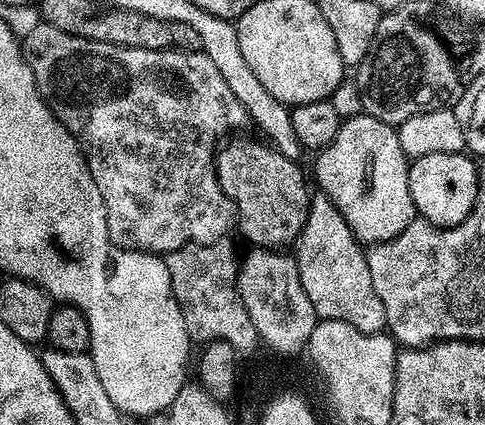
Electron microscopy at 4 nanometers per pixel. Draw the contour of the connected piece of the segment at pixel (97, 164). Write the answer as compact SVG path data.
M41 21L31 30L25 38L20 40L21 54L25 64L31 69L35 77L37 91L41 99L51 109L63 126L70 131L81 144L89 161L89 172L95 177L95 185L99 185L99 197L103 197L105 215L109 218L109 236L116 247L125 251L147 251L150 255L162 257L170 251L185 247L189 243L204 243L213 245L216 239L221 239L228 233L229 227L234 226L235 212L233 202L229 196L223 193L223 189L217 180L217 168L215 166L215 148L218 146L217 138L224 131L233 131L247 123L247 113L235 93L227 86L227 81L219 74L219 69L207 57L205 52L198 49L195 51L182 51L180 49L139 49L138 47L124 47L123 45L107 45L103 41L91 41L83 37L75 37L63 33L63 29L55 29L55 25Z

